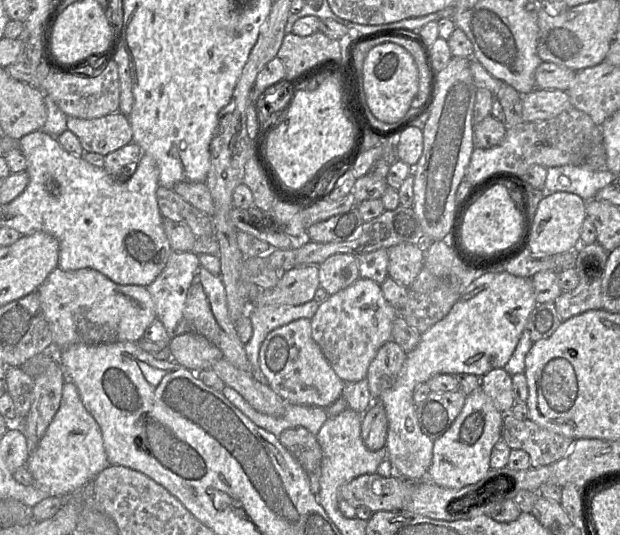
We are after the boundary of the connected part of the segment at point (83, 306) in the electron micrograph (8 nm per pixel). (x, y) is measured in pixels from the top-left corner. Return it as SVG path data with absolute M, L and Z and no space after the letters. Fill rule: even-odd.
M55 268L36 290L52 333L52 352L75 344L138 342L157 319L155 304L147 288L121 285L90 268L65 271Z

